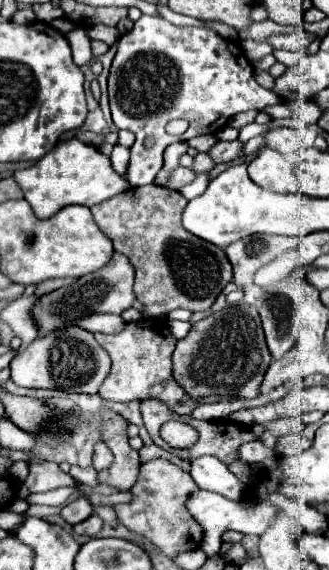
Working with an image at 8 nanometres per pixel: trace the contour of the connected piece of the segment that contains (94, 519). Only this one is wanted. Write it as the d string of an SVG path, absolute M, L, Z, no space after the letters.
M92 514L90 518L74 526L76 534L88 534L88 536L96 536L100 530L102 530L102 518L98 514Z

